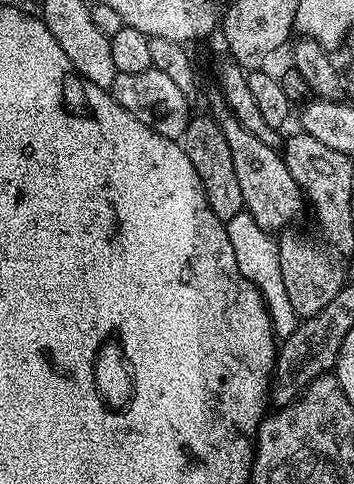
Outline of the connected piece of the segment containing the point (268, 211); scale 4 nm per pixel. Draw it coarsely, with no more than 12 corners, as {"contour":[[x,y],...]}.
{"contour":[[216,97],[244,210],[273,233],[305,210],[283,154]]}

